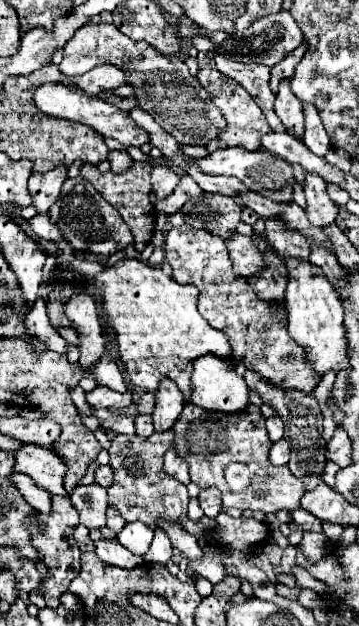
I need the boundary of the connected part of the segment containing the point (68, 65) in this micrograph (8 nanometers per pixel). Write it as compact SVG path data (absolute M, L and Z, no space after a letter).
M84 25L80 27L72 39L64 45L64 59L58 65L66 77L76 77L84 71L90 71L94 65L114 63L130 73L128 83L136 87L134 97L146 113L152 113L154 119L176 137L178 145L206 145L216 137L224 127L224 119L218 113L218 107L210 101L206 89L198 83L194 75L190 75L188 65L176 57L166 57L158 53L146 41L132 41L122 35L116 25Z

